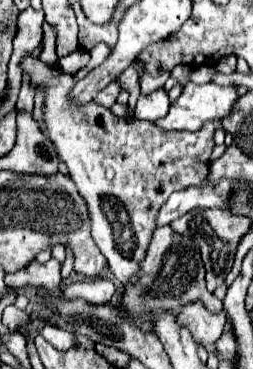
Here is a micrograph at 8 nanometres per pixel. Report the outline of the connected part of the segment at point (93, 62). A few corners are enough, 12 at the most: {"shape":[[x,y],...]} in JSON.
{"shape":[[97,44],[89,54],[87,68],[93,70],[107,60],[109,48]]}

